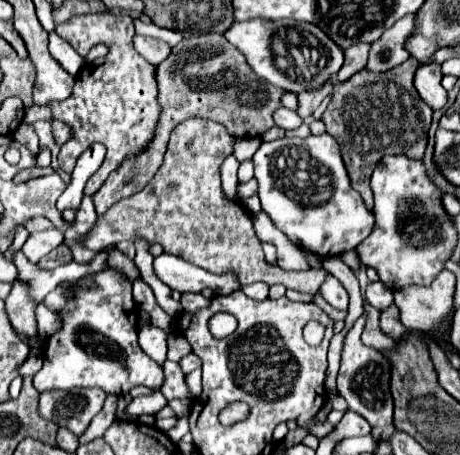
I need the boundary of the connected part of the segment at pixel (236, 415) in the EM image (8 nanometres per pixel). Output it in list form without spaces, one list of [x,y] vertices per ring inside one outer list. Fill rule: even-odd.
[[[238,401],[224,408],[219,414],[219,420],[224,426],[231,426],[246,419],[248,413],[248,405],[242,401]]]

